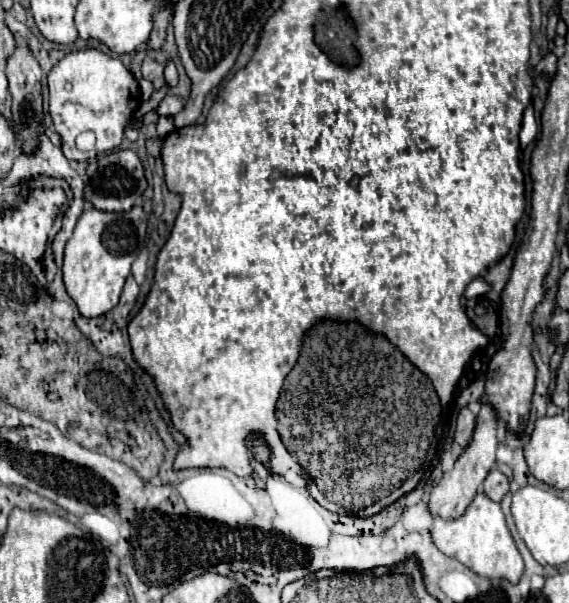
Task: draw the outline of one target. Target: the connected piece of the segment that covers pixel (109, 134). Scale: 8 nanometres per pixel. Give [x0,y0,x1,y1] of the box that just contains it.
[47,50,141,162]

